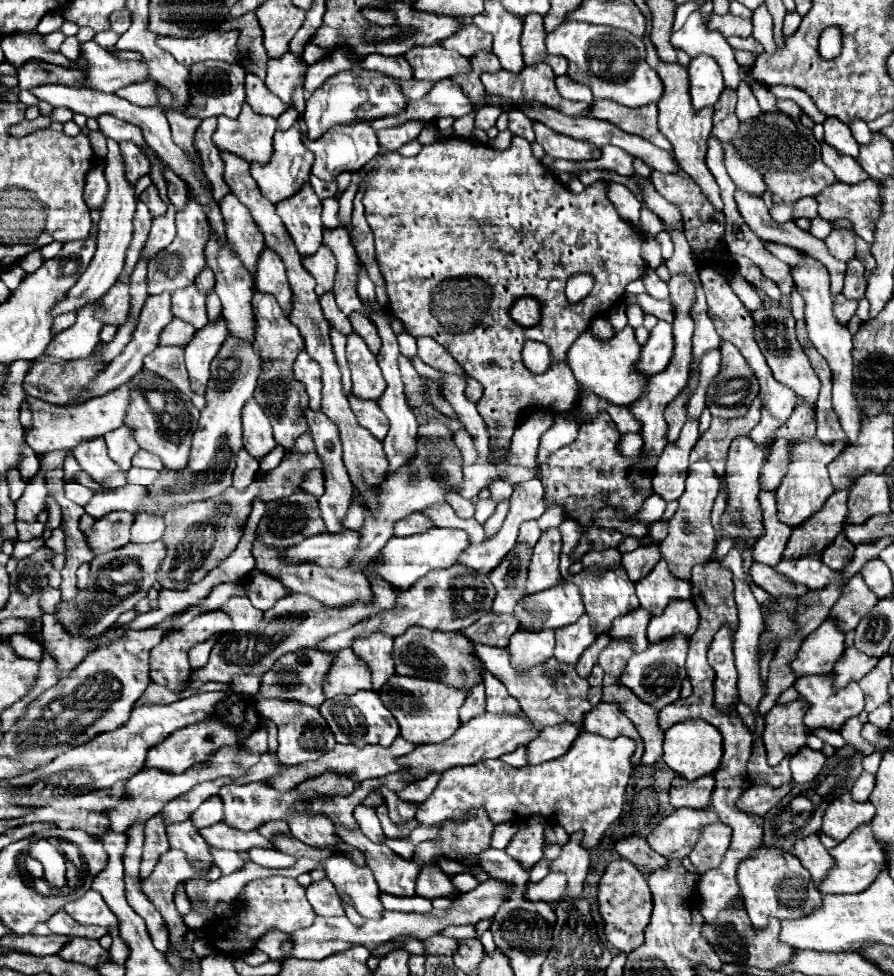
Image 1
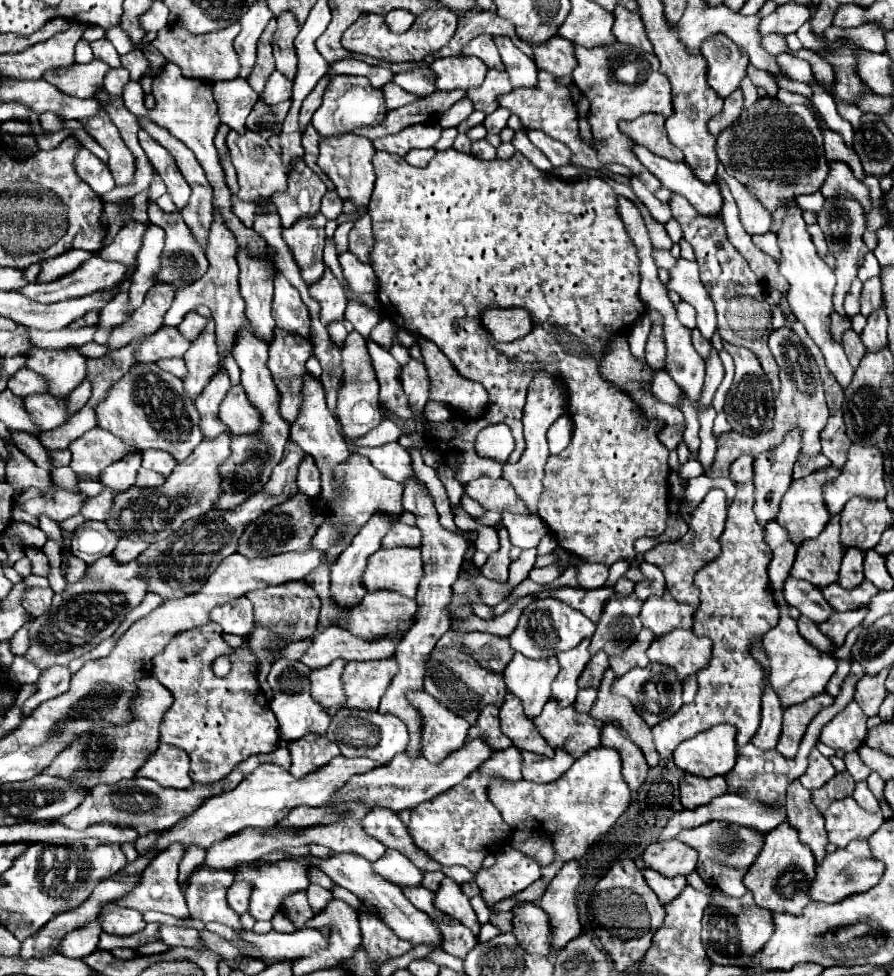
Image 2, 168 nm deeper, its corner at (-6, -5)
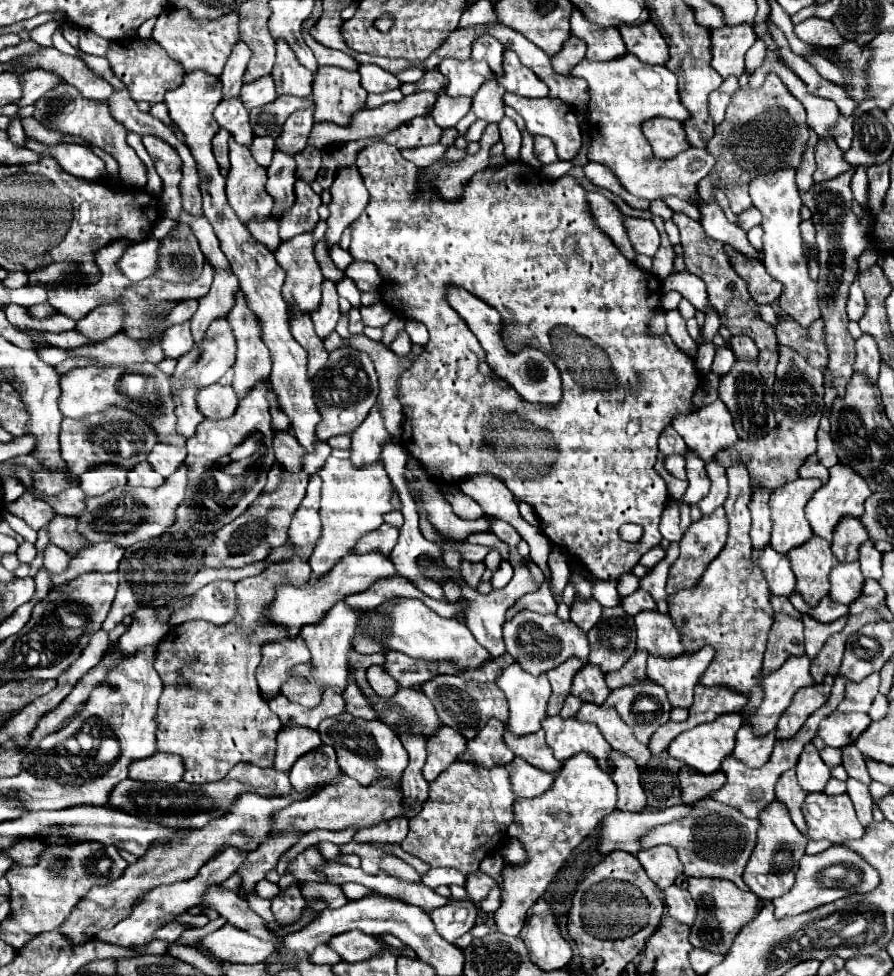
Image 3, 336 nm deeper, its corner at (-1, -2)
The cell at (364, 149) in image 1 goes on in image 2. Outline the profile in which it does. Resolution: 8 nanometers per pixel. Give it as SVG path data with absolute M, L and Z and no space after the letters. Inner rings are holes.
M356 134L330 136L326 140L320 140L318 166L334 182L336 192L342 200L352 200L356 204L356 208L362 208L362 206L368 206L372 188L374 188L374 180L376 180L374 166L372 166L374 154L376 154L376 150L374 150L372 142L364 136L356 136Z

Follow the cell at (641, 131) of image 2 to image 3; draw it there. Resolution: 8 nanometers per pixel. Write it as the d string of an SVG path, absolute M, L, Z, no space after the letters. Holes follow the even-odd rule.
M663 117L649 119L643 125L643 133L649 145L653 147L653 153L659 159L671 159L691 147L687 141L683 123L673 121L673 119L663 119Z

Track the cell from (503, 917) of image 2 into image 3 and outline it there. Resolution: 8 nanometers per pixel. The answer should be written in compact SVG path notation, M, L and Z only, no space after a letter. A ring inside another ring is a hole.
M579 753L573 755L569 761L563 763L563 769L557 773L555 783L549 791L545 791L541 797L533 797L533 799L525 799L525 801L515 801L515 823L509 827L509 837L515 837L521 841L527 859L523 863L517 865L507 865L503 869L503 895L501 895L501 907L493 913L495 925L503 935L511 935L517 937L521 927L525 925L525 917L529 907L545 893L545 889L549 887L549 883L553 881L555 873L559 871L559 867L563 865L563 861L569 857L569 853L603 821L605 813L615 811L617 803L617 787L613 783L613 779L609 777L609 773L605 773L603 769L597 767L597 761L593 761L593 757L589 757L587 753Z

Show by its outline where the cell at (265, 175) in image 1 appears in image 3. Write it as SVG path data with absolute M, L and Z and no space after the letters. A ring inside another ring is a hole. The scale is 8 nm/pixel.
M297 181L295 203L289 213L285 213L285 217L279 221L279 237L283 241L289 241L299 233L313 231L319 221L319 205L321 197L311 189L311 185L305 181Z

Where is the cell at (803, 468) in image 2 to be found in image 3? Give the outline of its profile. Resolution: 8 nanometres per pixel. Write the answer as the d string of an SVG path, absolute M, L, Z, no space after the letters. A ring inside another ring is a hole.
M811 455L811 457L803 463L803 467L799 469L799 475L801 475L801 477L817 477L817 479L821 479L823 483L829 481L829 469L823 467L823 465L817 461L815 455Z

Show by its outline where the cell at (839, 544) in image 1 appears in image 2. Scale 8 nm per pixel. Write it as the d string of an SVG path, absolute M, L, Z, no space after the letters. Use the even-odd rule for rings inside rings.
M846 548L844 550L844 560L842 560L840 578L838 578L842 588L854 588L854 584L860 584L864 580L862 562L864 562L862 550L858 550L858 548Z

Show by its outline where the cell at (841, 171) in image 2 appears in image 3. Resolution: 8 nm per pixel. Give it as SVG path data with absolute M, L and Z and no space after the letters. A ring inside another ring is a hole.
M833 137L819 139L819 143L815 147L815 161L817 161L817 169L813 173L815 183L833 179L833 177L841 175L843 171L851 169L851 165L843 159L843 151L837 147Z

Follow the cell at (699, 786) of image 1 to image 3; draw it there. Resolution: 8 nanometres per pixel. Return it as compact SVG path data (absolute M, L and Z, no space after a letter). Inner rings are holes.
M685 765L679 771L679 781L681 781L683 803L691 805L703 797L709 797L713 791L721 789L725 785L725 773L717 771L717 773L705 775L705 773L697 773L695 769Z

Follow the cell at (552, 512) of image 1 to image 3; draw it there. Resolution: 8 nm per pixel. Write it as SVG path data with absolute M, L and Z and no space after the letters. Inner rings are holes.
M491 519L491 521L493 521L493 533L495 533L501 541L505 541L505 543L509 545L511 553L509 562L513 565L513 569L515 569L515 575L513 575L513 579L509 581L507 587L497 589L497 591L491 591L489 595L481 595L481 593L477 593L475 589L471 589L467 583L461 585L461 581L455 577L455 573L453 573L451 569L447 569L447 571L439 569L439 567L433 563L431 557L429 557L431 567L429 567L429 569L419 567L419 571L421 571L423 577L427 577L427 579L431 579L431 581L435 581L435 583L439 583L439 585L443 585L443 583L447 583L447 581L455 581L455 583L461 587L461 599L467 601L467 607L463 609L463 621L465 621L465 625L471 629L473 637L475 637L493 657L501 657L501 655L505 655L505 643L503 643L503 633L501 633L501 627L503 627L503 623L505 623L505 611L507 611L519 597L523 597L523 595L535 591L537 585L533 583L531 573L529 573L529 569L527 569L525 563L523 563L525 559L523 559L523 557L517 553L517 549L515 549L515 545L522 539L520 534L512 525L505 521L499 521L499 519Z

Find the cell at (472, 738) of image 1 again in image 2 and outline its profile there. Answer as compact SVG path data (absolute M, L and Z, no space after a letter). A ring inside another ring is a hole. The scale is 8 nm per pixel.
M478 736L474 740L468 740L462 748L448 754L442 762L432 764L424 756L410 756L408 752L402 752L392 758L392 762L378 766L366 774L352 776L350 788L342 788L342 792L336 794L334 804L344 804L350 800L362 800L368 804L368 808L382 806L392 808L394 812L400 812L404 808L416 808L418 804L430 800L430 796L438 796L438 792L446 792L452 786L460 784L464 778L468 778L476 768L480 768L496 750L488 744L486 738Z

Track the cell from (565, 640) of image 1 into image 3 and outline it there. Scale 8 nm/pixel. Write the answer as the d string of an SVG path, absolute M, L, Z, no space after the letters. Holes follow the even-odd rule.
M565 661L565 665L559 665L557 669L549 671L547 677L551 681L551 697L549 697L549 709L547 709L547 715L557 715L561 711L561 705L565 701L565 697L569 695L571 691L571 683L573 683L573 677L575 673L581 669L581 661Z

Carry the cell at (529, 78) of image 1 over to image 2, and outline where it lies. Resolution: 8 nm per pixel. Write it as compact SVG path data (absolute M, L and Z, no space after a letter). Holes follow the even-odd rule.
M540 70L536 86L532 86L532 88L514 88L512 92L498 96L498 104L502 108L510 110L512 114L516 114L522 120L522 126L526 130L530 130L530 128L532 130L542 130L550 138L564 142L574 154L574 160L572 160L574 164L584 166L584 168L596 168L596 170L602 168L602 162L598 160L596 150L578 140L578 112L572 104L568 88L564 84L560 84L560 80L554 74Z

